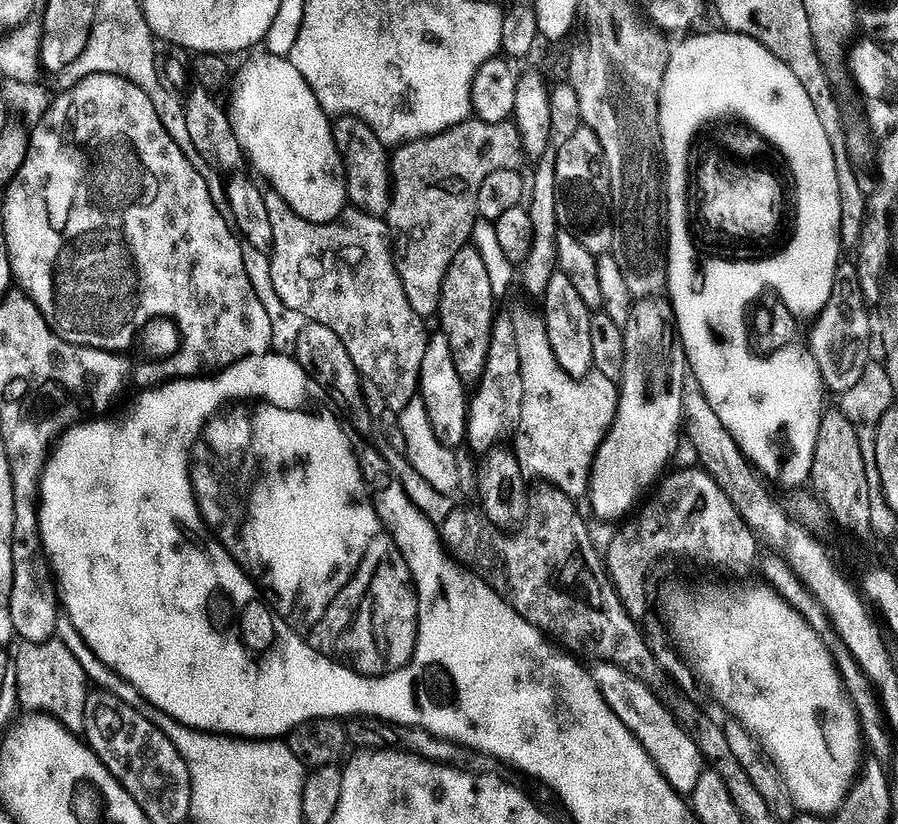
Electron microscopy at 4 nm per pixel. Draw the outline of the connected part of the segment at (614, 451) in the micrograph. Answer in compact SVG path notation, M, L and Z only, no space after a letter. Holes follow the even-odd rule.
M653 391L651 396L632 396L632 400L636 400L636 404L628 404L628 396L619 395L616 421L598 449L592 464L591 480L586 496L588 500L592 499L592 512L600 520L623 521L637 507L636 495L646 491L648 487L651 489L657 483L658 477L665 471L663 468L667 466L668 459L676 452L677 439L682 436L680 415L683 414L686 406L686 396L666 396ZM614 436L666 436L668 438L614 440L612 439Z

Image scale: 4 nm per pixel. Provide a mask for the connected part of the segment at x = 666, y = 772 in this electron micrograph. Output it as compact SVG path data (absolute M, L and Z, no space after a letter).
M600 662L595 665L594 675L596 685L600 687L604 701L618 714L618 718L636 736L636 741L643 746L646 754L658 766L658 770L670 782L670 786L679 796L691 797L692 791L698 786L700 776L706 771L705 761L702 759L699 745L691 735L681 726L672 715L669 705L661 697L648 688L635 675L629 674L623 667L614 663Z

